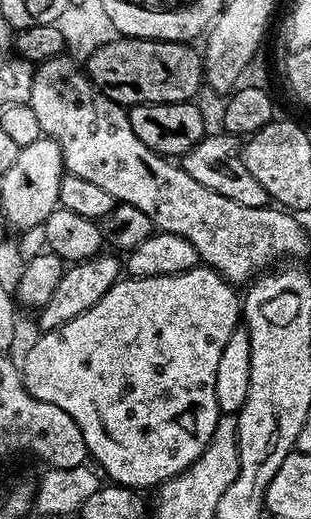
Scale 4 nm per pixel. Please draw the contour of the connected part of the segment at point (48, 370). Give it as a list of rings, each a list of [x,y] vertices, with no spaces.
[[[196,267],[187,269],[184,273],[162,273],[156,277],[133,277],[130,275],[124,276],[122,279],[115,282],[113,287],[109,287],[109,291],[105,295],[101,295],[101,299],[97,299],[97,303],[93,303],[93,307],[89,307],[89,311],[85,311],[85,315],[77,315],[77,319],[69,319],[69,323],[65,323],[61,327],[57,327],[48,333],[40,332],[39,338],[31,345],[31,350],[24,355],[21,360],[21,372],[23,375],[23,385],[27,388],[29,395],[33,395],[37,399],[41,399],[45,403],[53,403],[53,407],[61,407],[61,411],[65,411],[65,415],[69,415],[73,419],[73,423],[77,423],[77,427],[81,427],[81,435],[85,435],[85,443],[87,444],[87,451],[90,460],[101,470],[102,476],[108,482],[116,485],[125,485],[128,489],[136,491],[147,491],[147,488],[158,487],[163,482],[173,479],[181,471],[185,471],[193,464],[201,455],[201,451],[205,451],[205,447],[213,439],[213,431],[217,427],[219,418],[221,416],[219,408],[217,407],[217,362],[221,359],[221,351],[225,347],[225,343],[229,343],[229,335],[233,335],[233,331],[240,328],[241,325],[241,297],[237,292],[236,286],[227,282],[223,276],[217,271],[206,267]]]

